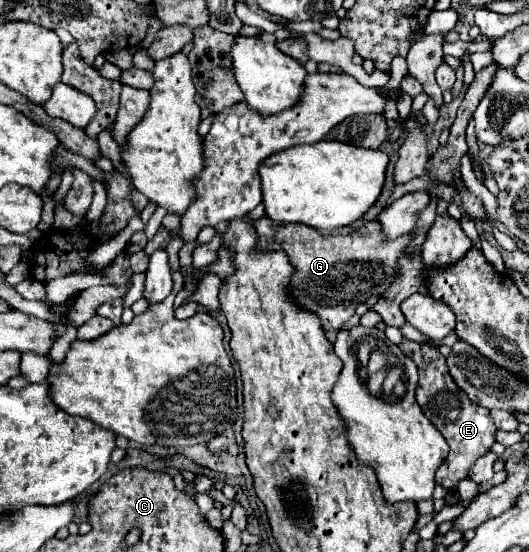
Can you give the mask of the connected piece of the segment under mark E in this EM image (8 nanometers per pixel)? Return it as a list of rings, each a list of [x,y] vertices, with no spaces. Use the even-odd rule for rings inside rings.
[[[402,340],[398,346],[418,366],[420,378],[418,378],[418,386],[416,386],[416,402],[420,404],[424,416],[440,430],[440,434],[446,438],[446,442],[450,446],[448,458],[436,470],[436,482],[442,484],[446,490],[456,490],[458,480],[466,478],[470,466],[480,456],[484,456],[490,450],[490,446],[494,444],[496,426],[494,426],[490,412],[486,408],[472,404],[468,400],[468,396],[464,396],[464,392],[460,392],[460,388],[456,386],[456,382],[452,380],[452,376],[448,372],[446,358],[440,354],[438,346],[416,344],[410,340]]]

